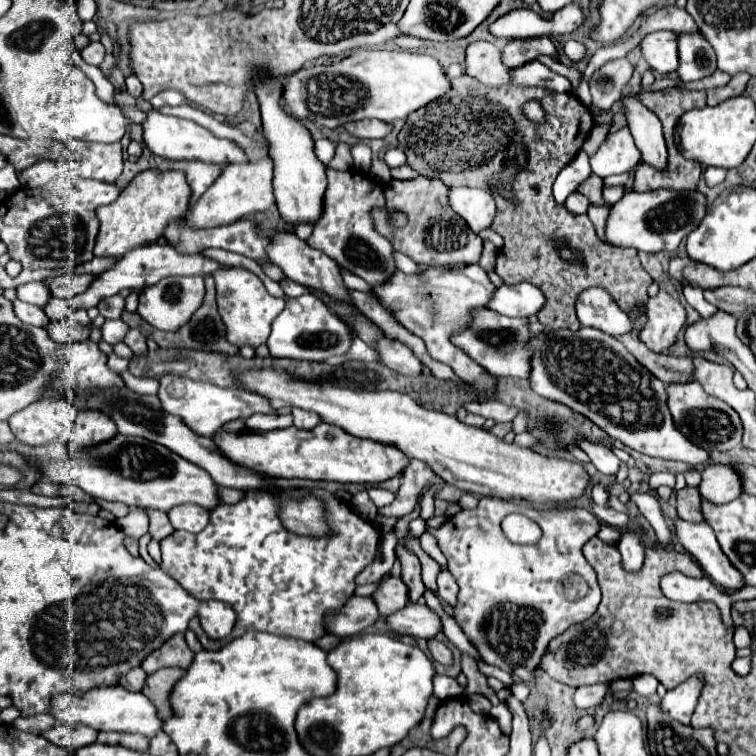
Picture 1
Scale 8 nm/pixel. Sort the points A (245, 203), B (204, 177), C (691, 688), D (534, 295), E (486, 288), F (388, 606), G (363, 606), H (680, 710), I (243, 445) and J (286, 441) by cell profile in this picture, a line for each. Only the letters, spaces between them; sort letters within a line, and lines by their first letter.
A
B
C H
D
E
F
G
I J

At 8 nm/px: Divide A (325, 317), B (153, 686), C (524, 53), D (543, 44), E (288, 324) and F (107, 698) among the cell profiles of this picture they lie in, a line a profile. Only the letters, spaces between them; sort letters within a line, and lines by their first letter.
A E
B
C D
F

